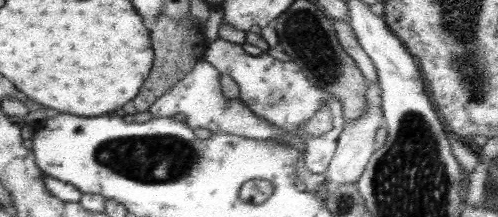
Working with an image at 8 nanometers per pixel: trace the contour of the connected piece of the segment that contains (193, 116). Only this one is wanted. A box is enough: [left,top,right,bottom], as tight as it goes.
[150,57,292,143]

